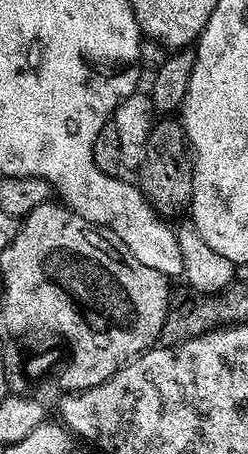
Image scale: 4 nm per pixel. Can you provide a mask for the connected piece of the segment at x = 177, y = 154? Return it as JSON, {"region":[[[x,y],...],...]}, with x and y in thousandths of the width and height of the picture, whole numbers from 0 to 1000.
{"region":[[[706,256],[645,258],[601,291],[585,352],[552,377],[556,407],[637,471],[677,476],[673,471],[722,471],[734,463],[742,469],[766,456],[782,377],[778,339],[734,267]]]}

